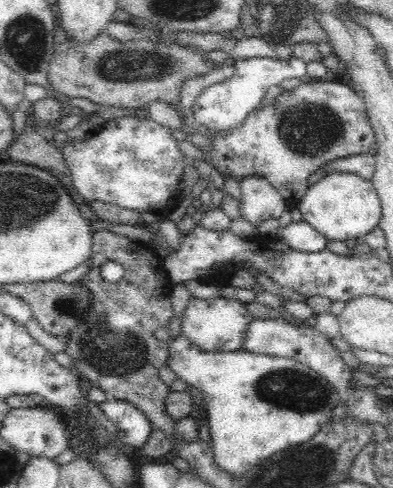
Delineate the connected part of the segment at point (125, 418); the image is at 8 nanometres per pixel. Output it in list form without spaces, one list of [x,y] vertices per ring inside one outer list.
[[[115,399],[105,400],[96,405],[106,418],[117,426],[121,442],[127,449],[144,446],[153,429],[145,413],[131,403]]]

